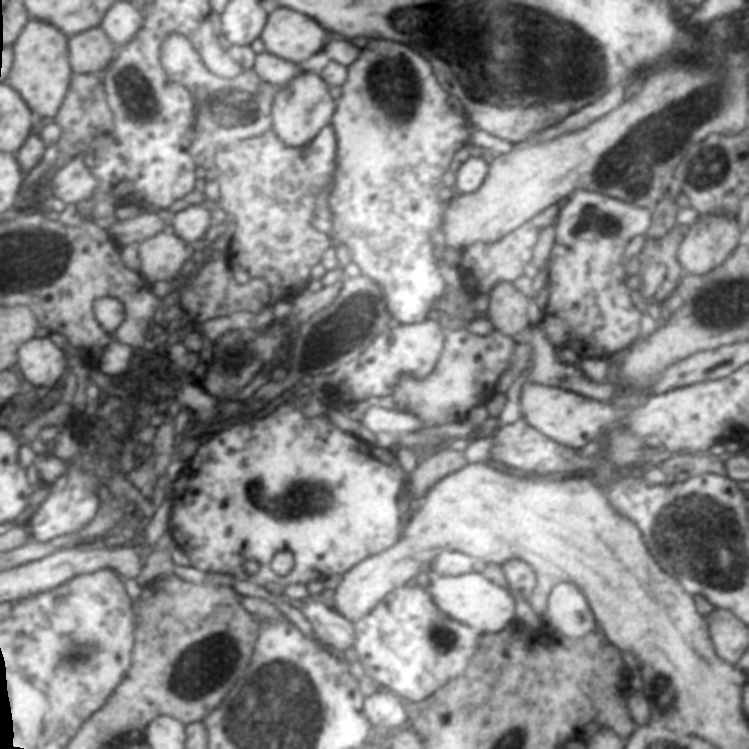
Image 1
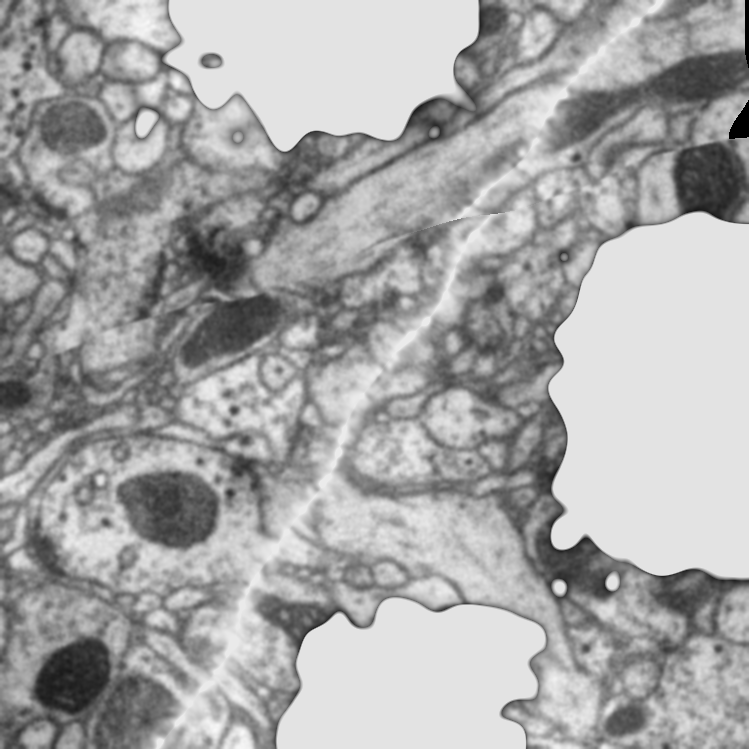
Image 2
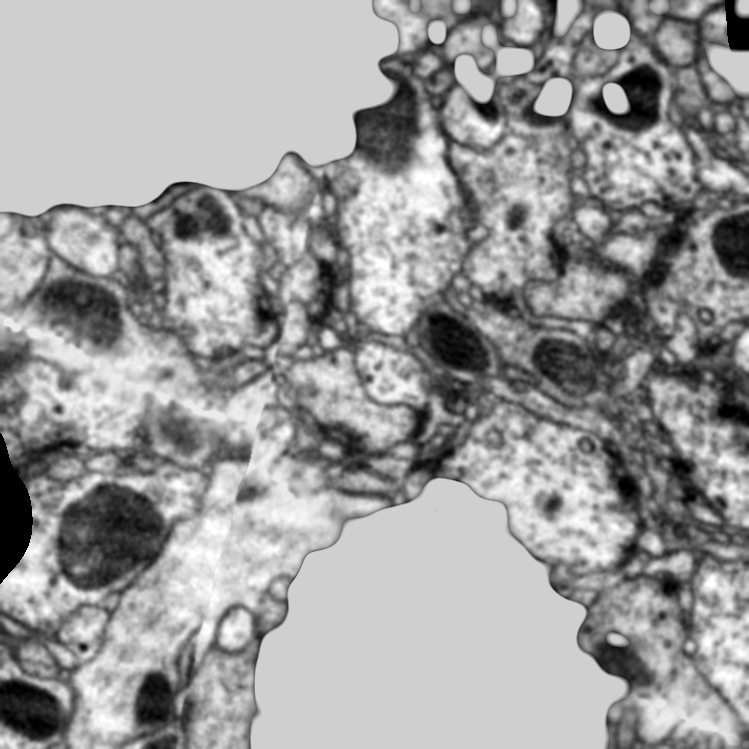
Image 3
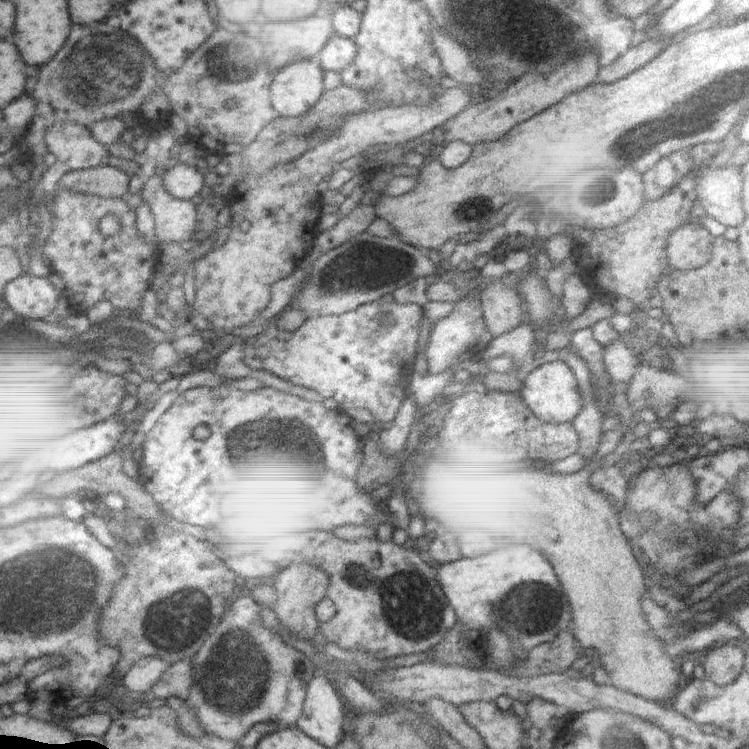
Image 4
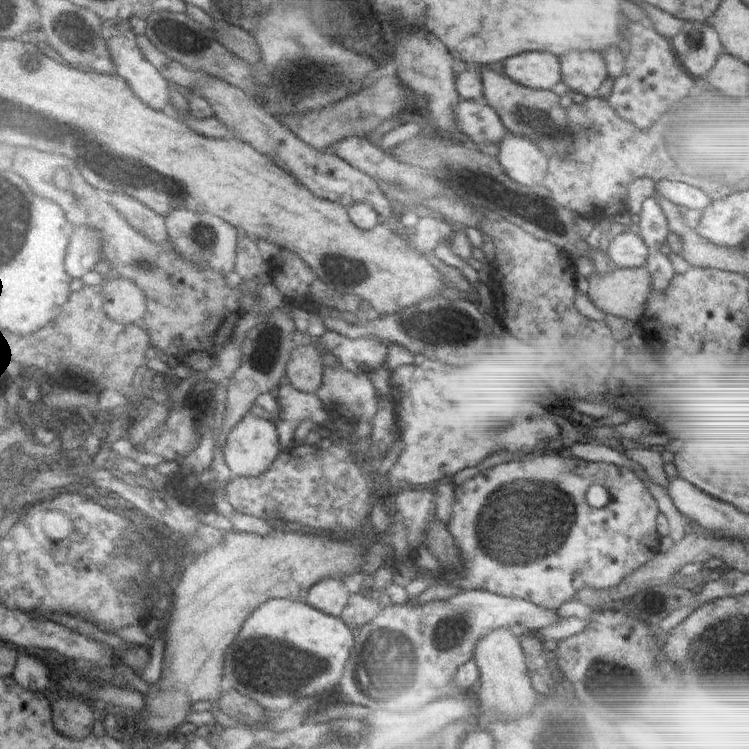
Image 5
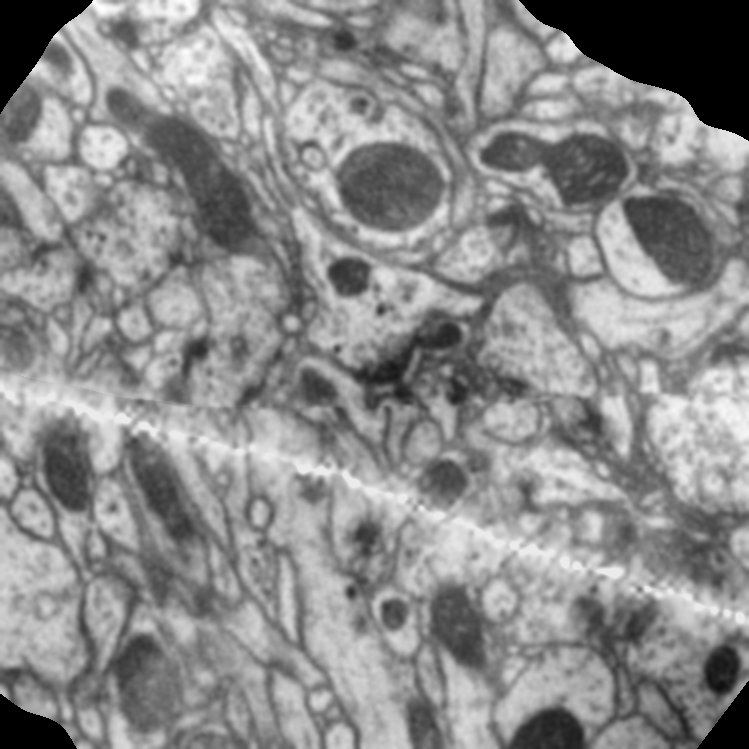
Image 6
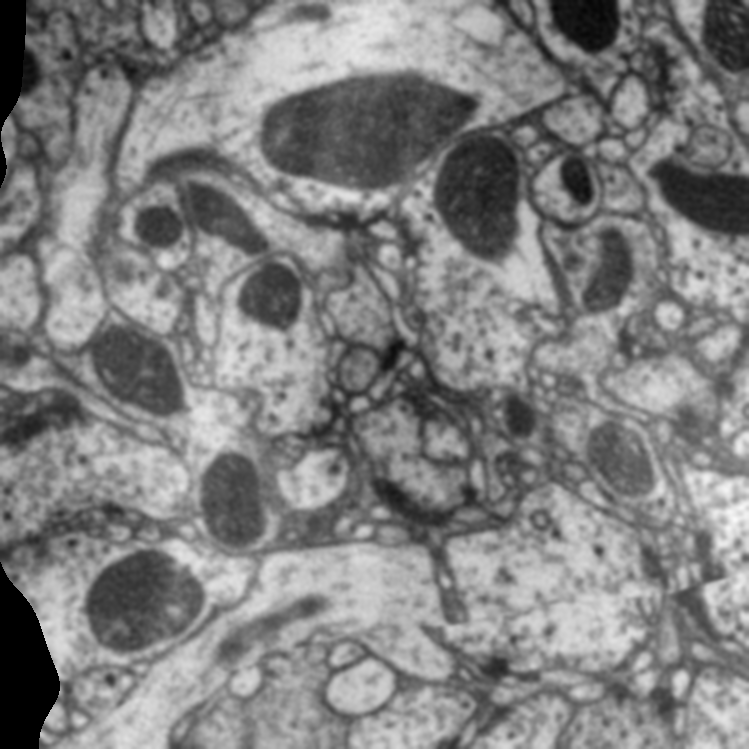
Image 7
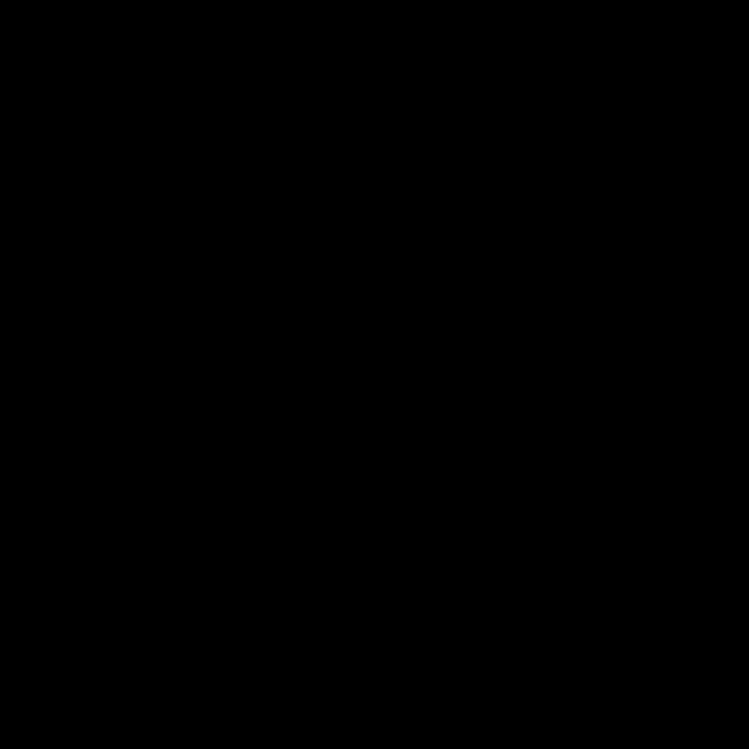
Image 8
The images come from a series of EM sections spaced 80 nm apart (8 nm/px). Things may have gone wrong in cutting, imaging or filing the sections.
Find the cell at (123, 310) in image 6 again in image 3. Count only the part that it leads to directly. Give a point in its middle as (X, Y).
(592, 222)

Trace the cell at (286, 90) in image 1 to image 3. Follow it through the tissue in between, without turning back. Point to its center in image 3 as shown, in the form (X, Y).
(471, 115)

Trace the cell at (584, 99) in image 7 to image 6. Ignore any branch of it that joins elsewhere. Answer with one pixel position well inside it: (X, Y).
(32, 510)

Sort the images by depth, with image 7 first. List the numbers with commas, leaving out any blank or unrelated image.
7, 3, 1, 2, 4, 5, 6

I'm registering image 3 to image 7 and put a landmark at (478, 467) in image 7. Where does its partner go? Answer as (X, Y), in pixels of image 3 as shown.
(424, 399)

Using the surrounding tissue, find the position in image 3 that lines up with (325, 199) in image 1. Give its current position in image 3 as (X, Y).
(460, 212)

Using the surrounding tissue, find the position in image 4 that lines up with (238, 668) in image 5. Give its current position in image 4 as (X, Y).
(557, 614)

